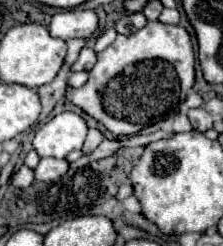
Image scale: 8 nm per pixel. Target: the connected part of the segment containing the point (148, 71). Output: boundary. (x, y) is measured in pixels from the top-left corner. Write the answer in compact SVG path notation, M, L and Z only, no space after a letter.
M155 20L129 36L119 34L115 42L99 54L87 84L81 88L67 86L67 100L99 120L109 132L117 136L133 136L177 112L193 84L195 54L189 32L179 24L171 26Z

